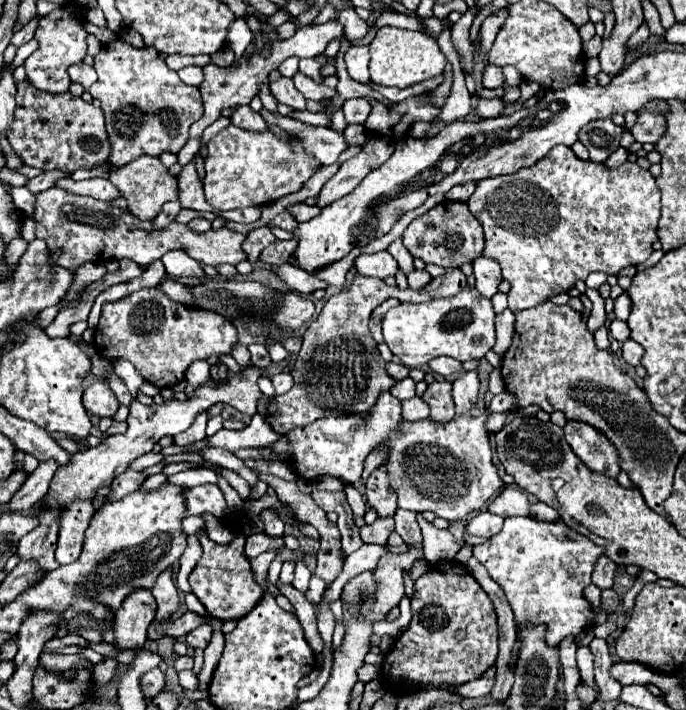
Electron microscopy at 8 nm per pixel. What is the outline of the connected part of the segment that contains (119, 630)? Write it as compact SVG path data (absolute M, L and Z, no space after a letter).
M132 593L128 601L116 611L114 625L114 649L124 651L130 647L142 647L148 639L148 627L156 615L156 601L152 593Z

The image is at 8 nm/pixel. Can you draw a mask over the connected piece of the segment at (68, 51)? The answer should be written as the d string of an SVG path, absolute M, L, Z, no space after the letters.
M66 3L48 15L40 17L38 27L34 31L34 39L38 41L38 49L26 59L24 69L28 75L28 81L46 93L58 95L66 93L70 87L70 77L68 77L68 67L74 63L82 63L86 57L86 39L88 31L84 29L84 7L78 3Z

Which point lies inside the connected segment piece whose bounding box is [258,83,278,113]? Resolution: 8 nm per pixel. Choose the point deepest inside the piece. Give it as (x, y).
(268, 100)

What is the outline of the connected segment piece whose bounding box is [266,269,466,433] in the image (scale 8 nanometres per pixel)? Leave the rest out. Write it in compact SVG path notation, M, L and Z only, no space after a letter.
M454 269L454 271L448 271L446 275L442 277L436 277L432 279L430 285L426 285L424 289L420 291L412 291L410 287L406 291L398 289L398 287L388 287L382 279L368 279L368 277L360 277L356 275L352 285L342 289L340 293L332 295L322 313L318 315L316 321L312 321L304 333L304 341L302 341L302 349L296 357L296 365L294 365L294 371L292 371L292 377L294 377L294 387L284 393L284 395L278 395L270 401L270 407L268 407L268 417L266 421L272 425L274 431L278 433L290 433L292 429L296 427L304 427L304 425L310 425L312 421L318 421L322 417L342 417L342 415L360 415L360 417L366 417L370 413L370 409L376 405L380 393L384 391L390 391L394 385L396 385L396 379L390 377L386 373L386 363L382 359L382 355L378 353L378 347L376 347L376 341L372 339L370 335L370 329L368 329L368 319L370 319L370 313L388 298L396 298L400 302L412 302L412 303L424 303L424 301L432 301L432 299L448 299L448 297L454 297L456 293L460 293L460 289L464 289L466 285L466 277L460 269Z

